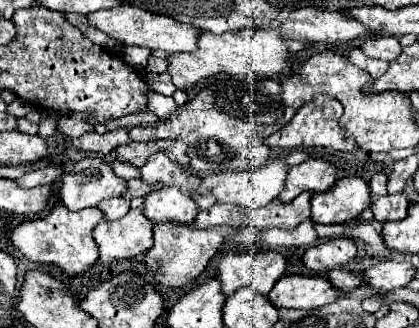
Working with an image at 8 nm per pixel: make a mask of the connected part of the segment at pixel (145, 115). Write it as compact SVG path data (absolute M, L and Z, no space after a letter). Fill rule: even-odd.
M139 109L135 113L129 113L125 117L119 117L119 119L109 119L105 129L117 129L117 127L135 127L135 125L153 125L159 117L155 113L151 113L149 109Z

